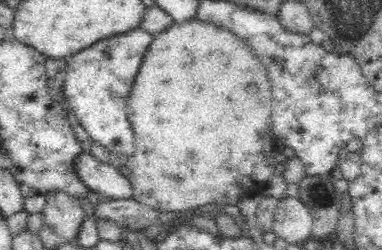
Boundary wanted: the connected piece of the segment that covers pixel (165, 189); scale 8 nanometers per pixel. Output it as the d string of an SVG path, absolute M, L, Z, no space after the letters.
M194 18L175 22L164 32L154 35L144 53L126 107L135 140L134 154L123 160L130 168L128 179L133 188L132 198L160 212L185 211L214 204L233 210L240 198L250 195L252 188L269 181L278 162L271 129L273 106L270 96L265 66L232 32Z

